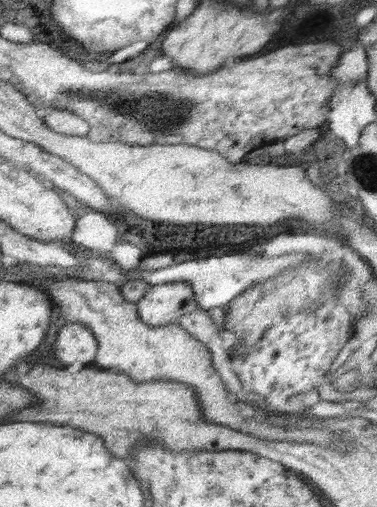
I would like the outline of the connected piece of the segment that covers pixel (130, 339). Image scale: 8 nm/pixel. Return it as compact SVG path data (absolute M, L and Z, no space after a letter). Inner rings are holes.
M27 273L23 283L40 288L59 308L59 316L65 322L79 322L87 326L98 342L98 351L94 365L99 369L119 370L128 374L134 381L149 382L156 380L177 381L189 384L197 389L199 403L203 407L205 421L227 425L243 433L252 434L265 440L301 441L327 447L333 443L341 442L329 430L315 430L313 428L277 428L269 426L265 420L248 417L237 405L227 398L228 391L223 386L221 376L214 370L212 355L206 346L193 338L177 323L165 326L147 326L137 316L137 305L127 302L119 288L113 283L105 281L88 281L71 279L71 277L55 277L45 275L39 284L37 277Z

